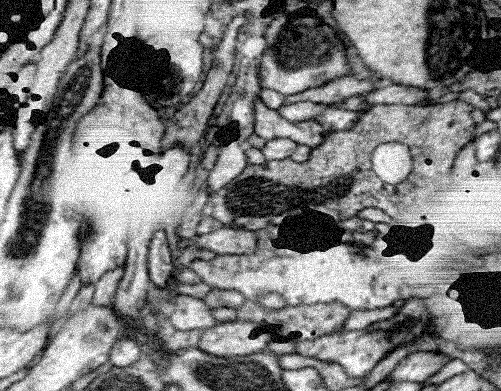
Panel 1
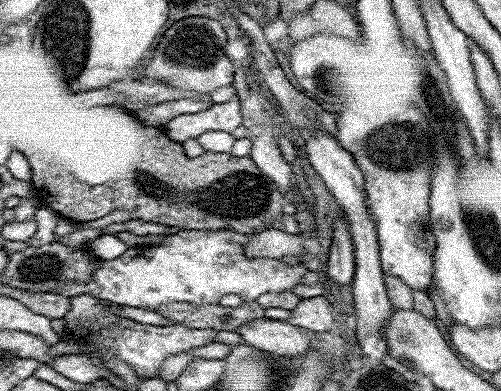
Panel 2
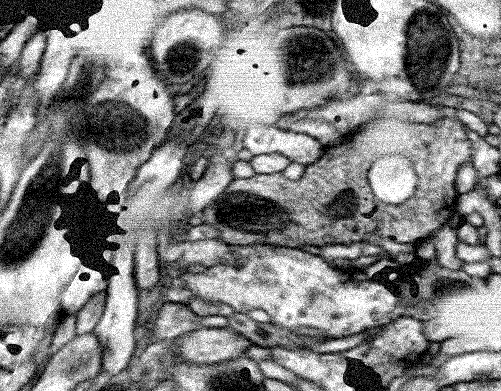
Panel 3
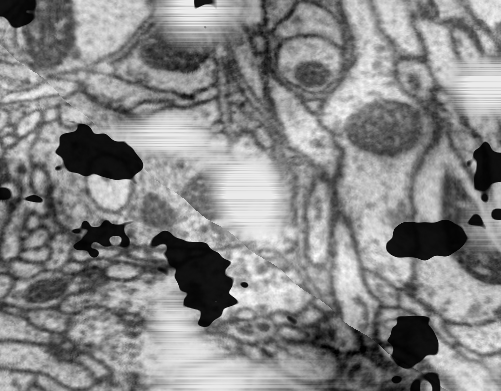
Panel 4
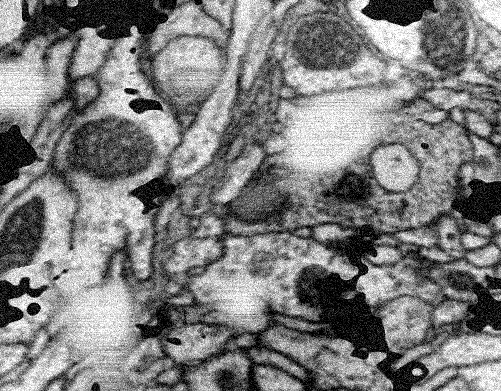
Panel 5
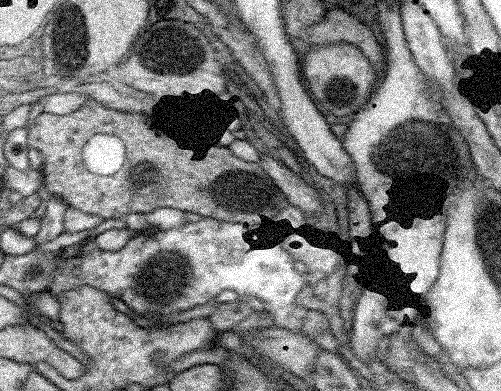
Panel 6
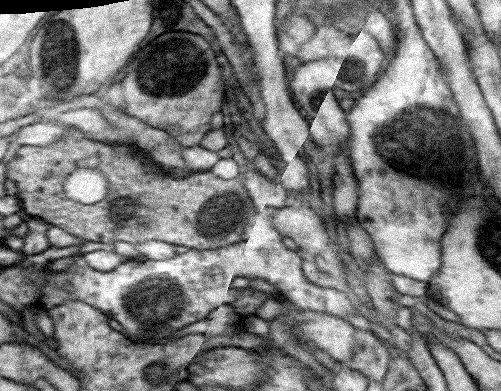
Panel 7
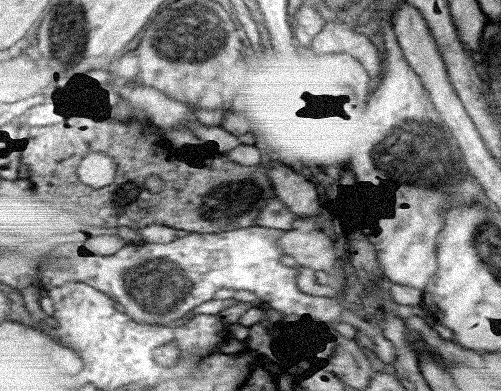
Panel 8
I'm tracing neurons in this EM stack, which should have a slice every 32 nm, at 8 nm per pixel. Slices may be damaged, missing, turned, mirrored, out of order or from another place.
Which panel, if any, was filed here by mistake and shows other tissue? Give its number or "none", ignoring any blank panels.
none

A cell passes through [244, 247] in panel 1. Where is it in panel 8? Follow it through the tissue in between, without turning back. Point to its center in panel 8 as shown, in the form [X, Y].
[315, 249]

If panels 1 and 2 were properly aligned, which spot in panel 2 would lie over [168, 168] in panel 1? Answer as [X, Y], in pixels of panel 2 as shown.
[332, 162]

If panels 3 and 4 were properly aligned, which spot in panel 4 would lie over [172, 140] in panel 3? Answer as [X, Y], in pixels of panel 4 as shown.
[295, 108]

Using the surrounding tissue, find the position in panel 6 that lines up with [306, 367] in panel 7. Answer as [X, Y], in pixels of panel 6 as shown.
[268, 380]

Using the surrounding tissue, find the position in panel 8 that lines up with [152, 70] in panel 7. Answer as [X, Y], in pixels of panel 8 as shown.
[171, 33]

